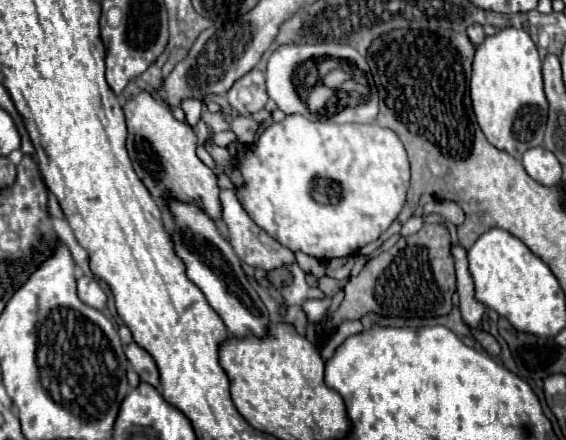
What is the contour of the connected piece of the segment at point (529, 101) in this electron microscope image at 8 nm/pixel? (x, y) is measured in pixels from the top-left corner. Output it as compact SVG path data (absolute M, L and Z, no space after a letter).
M503 28L477 46L469 88L477 122L495 148L519 160L527 148L543 144L549 104L543 92L541 58L525 30Z

